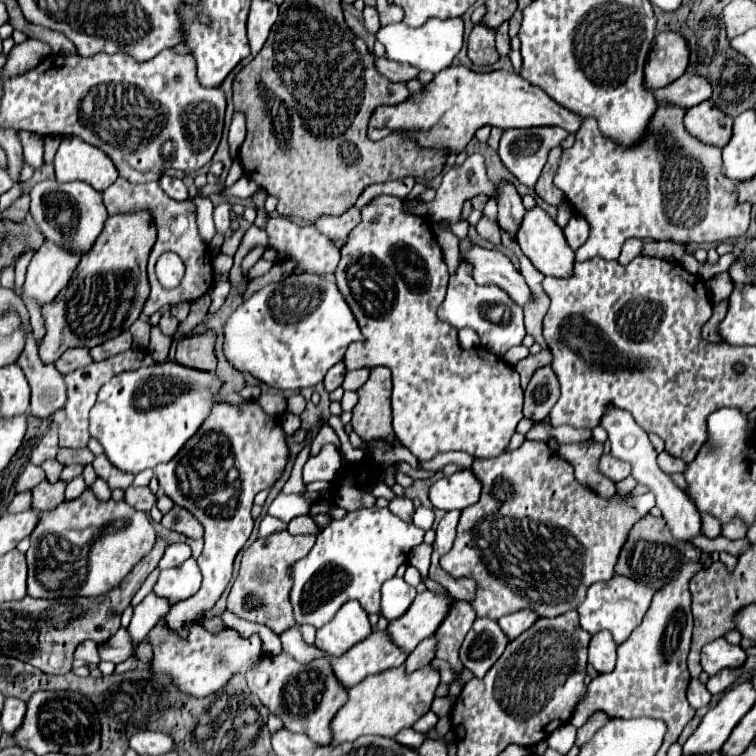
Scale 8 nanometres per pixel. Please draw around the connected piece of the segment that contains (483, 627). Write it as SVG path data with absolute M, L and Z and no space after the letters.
M477 617L461 645L459 659L463 667L471 669L473 675L481 679L493 667L493 663L503 655L507 645L509 639L503 637L503 631L497 621Z

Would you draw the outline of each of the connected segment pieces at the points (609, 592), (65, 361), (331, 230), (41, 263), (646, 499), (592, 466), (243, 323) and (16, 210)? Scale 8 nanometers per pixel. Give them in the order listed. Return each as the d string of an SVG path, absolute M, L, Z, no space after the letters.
M613 575L609 581L603 581L603 583L593 583L587 591L585 601L577 607L579 625L591 635L607 629L613 635L615 643L621 645L631 635L631 631L641 623L643 615L647 613L647 609L651 605L653 595L655 595L653 587L645 587L637 581L633 581L629 577L621 577L621 575Z
M69 349L65 351L57 361L55 361L55 367L57 371L61 371L63 375L69 373L69 371L75 371L79 367L85 367L91 363L91 357L89 357L89 349Z
M353 207L341 217L321 217L321 219L317 219L315 227L323 235L327 235L329 239L343 239L343 237L349 235L349 231L353 231L353 227L357 227L357 221L361 221L361 211Z
M47 239L27 269L27 281L23 285L25 295L35 297L41 305L49 303L49 299L53 299L69 283L81 255L83 253L67 251Z
M645 493L645 495L623 499L623 502L627 505L631 505L634 509L637 509L637 513L643 517L643 515L647 515L647 513L655 507L655 495L653 495L653 493Z
M591 439L591 443L557 443L557 453L575 467L575 477L579 483L591 487L597 495L609 497L615 491L615 483L605 479L599 471L599 457L603 455L603 443Z
M289 275L279 283L263 287L231 313L231 317L223 327L223 335L225 335L223 353L233 369L249 373L269 387L291 389L291 391L303 387L315 387L317 383L321 383L325 373L343 359L347 347L363 339L359 325L337 285L325 281L319 275Z
M21 195L19 199L15 199L3 213L1 219L11 219L11 221L25 221L25 215L29 213L29 197Z

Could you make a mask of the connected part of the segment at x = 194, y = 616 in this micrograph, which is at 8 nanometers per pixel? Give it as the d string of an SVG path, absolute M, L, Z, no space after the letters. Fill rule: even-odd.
M245 401L243 405L217 403L201 425L201 431L197 431L169 463L155 467L159 487L165 495L169 495L175 505L193 513L205 527L205 547L197 559L203 575L201 589L191 599L173 605L165 615L169 627L179 635L185 635L189 623L203 623L207 611L219 601L231 579L233 559L253 531L253 497L283 475L287 459L289 447L281 419L267 415L257 401ZM223 477L229 477L229 487Z

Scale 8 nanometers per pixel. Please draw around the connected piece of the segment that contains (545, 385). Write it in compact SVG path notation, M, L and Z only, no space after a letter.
M551 365L541 367L529 381L525 391L523 415L531 421L541 421L549 415L551 407L559 399L559 381Z

